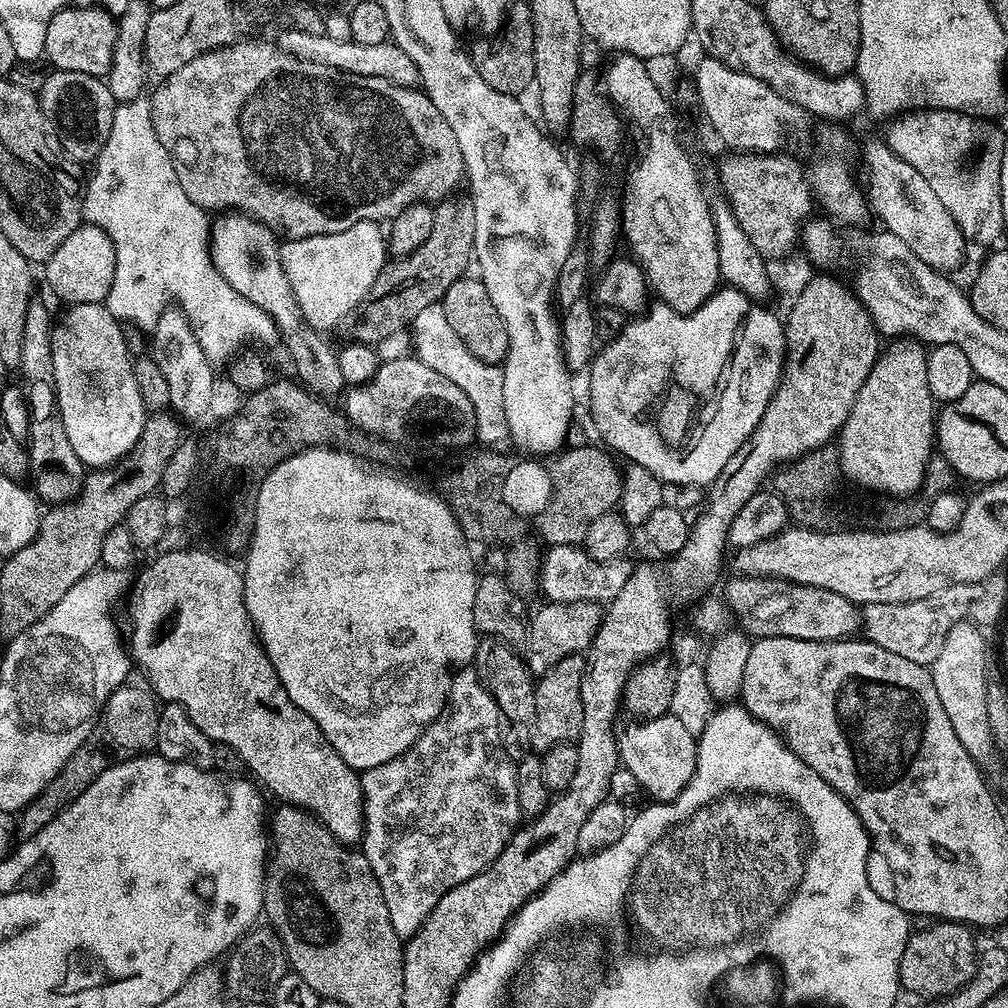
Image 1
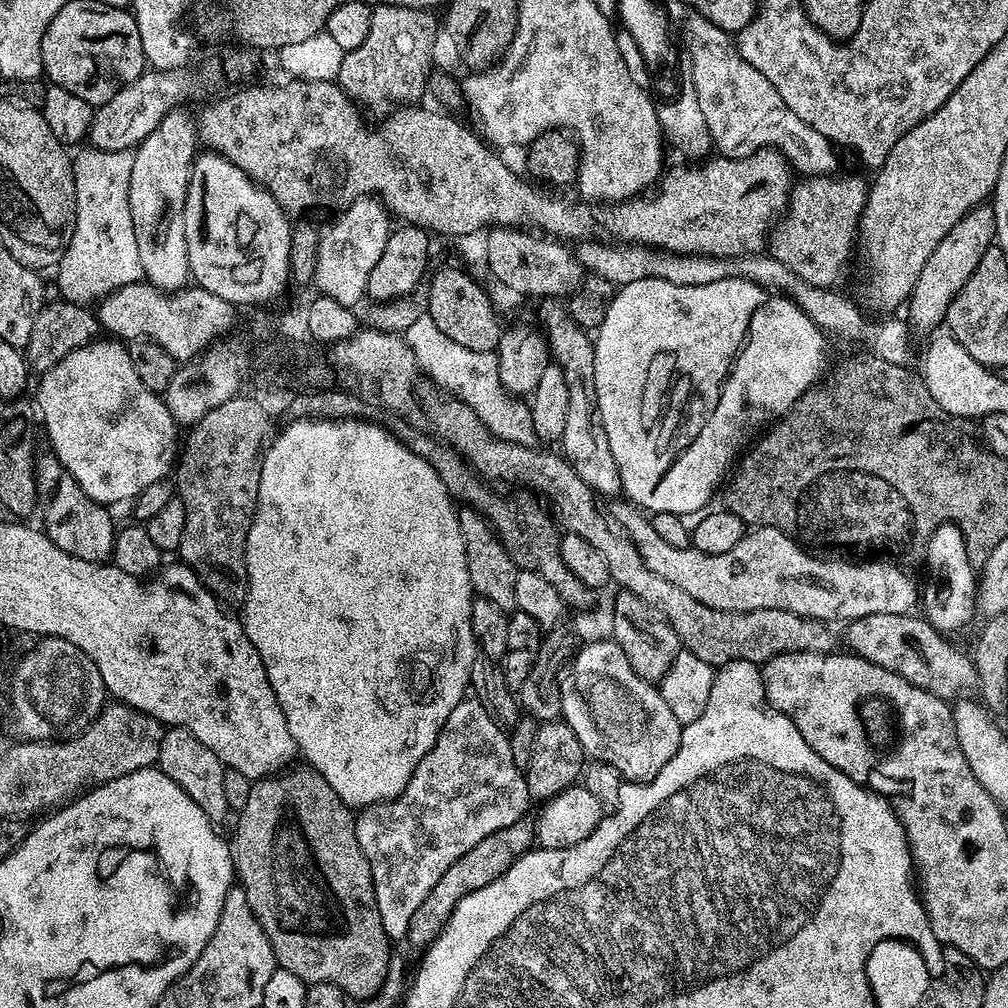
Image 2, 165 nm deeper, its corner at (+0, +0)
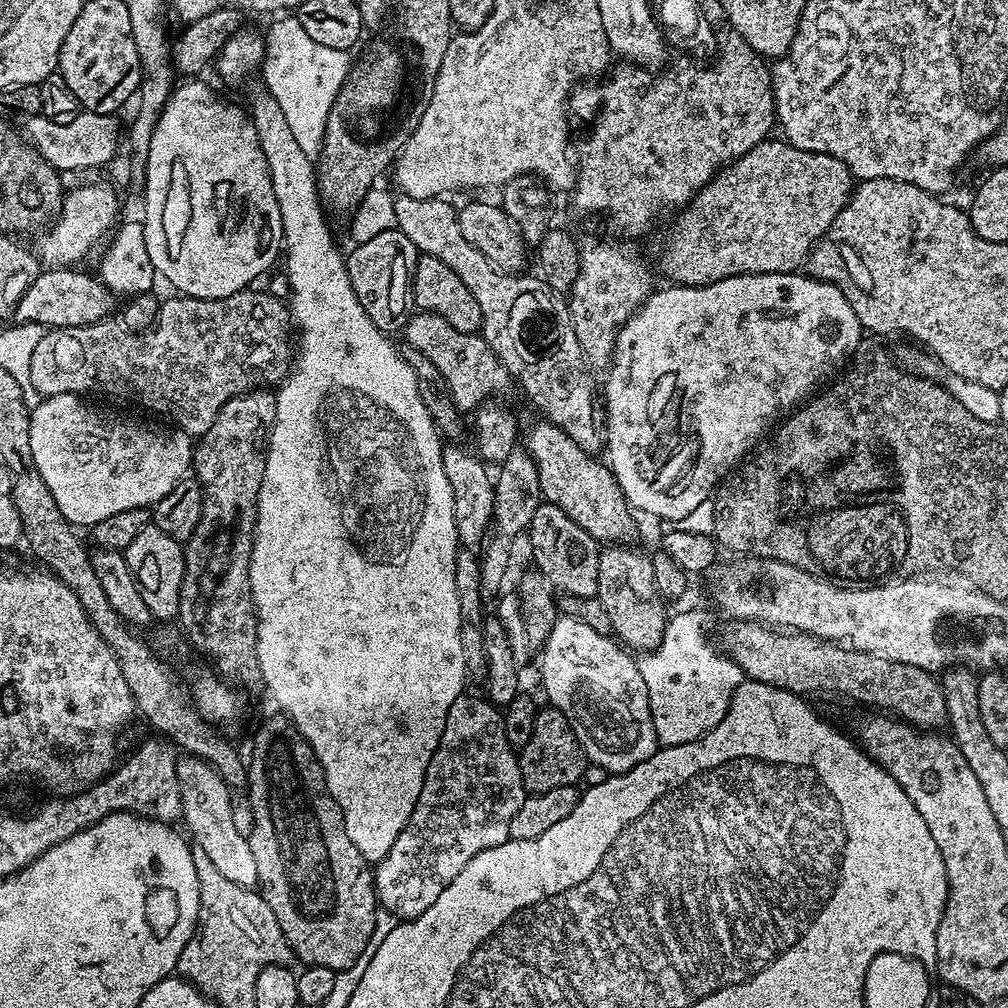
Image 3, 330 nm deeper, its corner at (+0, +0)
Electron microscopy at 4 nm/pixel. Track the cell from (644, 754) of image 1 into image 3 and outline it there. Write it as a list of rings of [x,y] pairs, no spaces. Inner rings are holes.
[[[561,615],[539,649],[540,680],[544,683],[547,703],[558,709],[570,722],[585,757],[593,765],[604,767],[609,774],[628,772],[638,762],[650,758],[658,750],[646,682],[642,682],[639,663],[631,651],[625,650],[611,635],[603,636],[590,630],[576,616]]]

